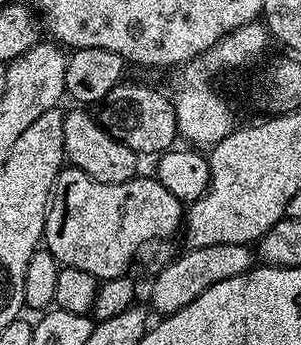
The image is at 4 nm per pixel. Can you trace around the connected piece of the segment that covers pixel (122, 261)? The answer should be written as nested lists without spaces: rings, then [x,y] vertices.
[[[72,165],[62,166],[49,196],[49,211],[45,215],[44,246],[58,264],[78,267],[83,273],[91,273],[99,281],[114,279],[128,272],[133,258],[141,251],[144,243],[152,239],[165,239],[178,234],[183,223],[183,204],[176,199],[156,177],[141,179],[134,177],[126,183],[96,183],[87,173]]]

